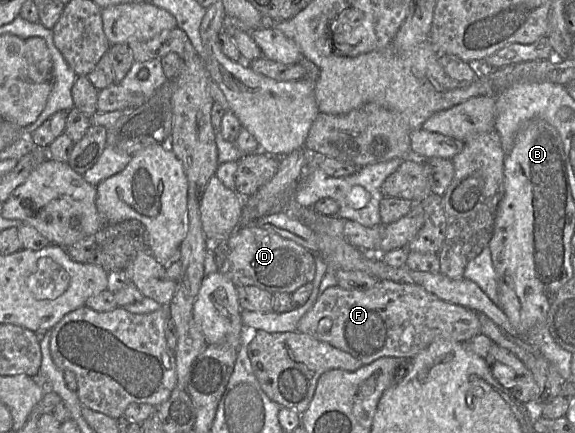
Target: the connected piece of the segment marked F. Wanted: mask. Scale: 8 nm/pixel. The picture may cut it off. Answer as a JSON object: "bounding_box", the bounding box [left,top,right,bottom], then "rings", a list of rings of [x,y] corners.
{"bounding_box":[296,280,481,365],"rings":[[[380,280],[366,291],[351,291],[338,286],[327,288],[299,320],[296,331],[329,343],[368,365],[382,357],[411,359],[436,339],[465,343],[481,333],[481,324],[477,312],[443,301],[420,285]]]}

